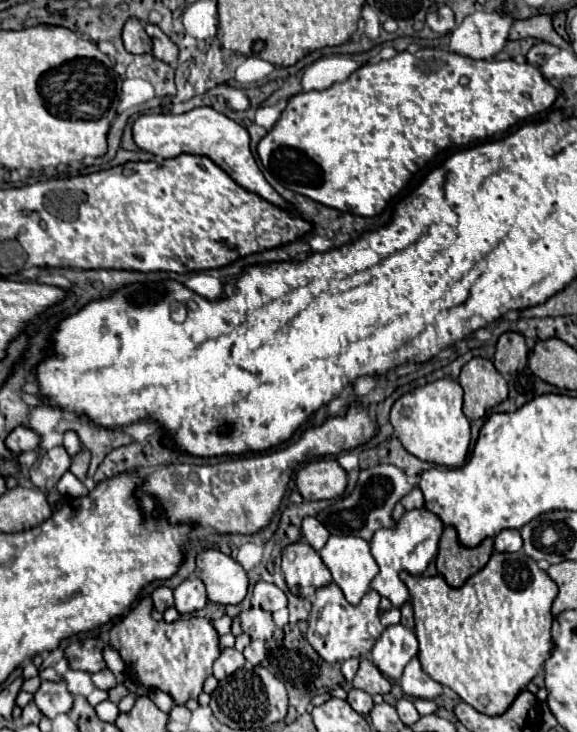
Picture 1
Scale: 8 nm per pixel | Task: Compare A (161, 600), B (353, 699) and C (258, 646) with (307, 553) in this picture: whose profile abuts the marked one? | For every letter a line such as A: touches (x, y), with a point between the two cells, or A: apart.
A: apart
B: apart
C: apart

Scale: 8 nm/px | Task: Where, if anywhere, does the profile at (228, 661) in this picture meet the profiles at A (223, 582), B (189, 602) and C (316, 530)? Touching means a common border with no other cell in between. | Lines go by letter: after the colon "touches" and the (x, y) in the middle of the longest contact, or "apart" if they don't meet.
A: apart
B: apart
C: apart

